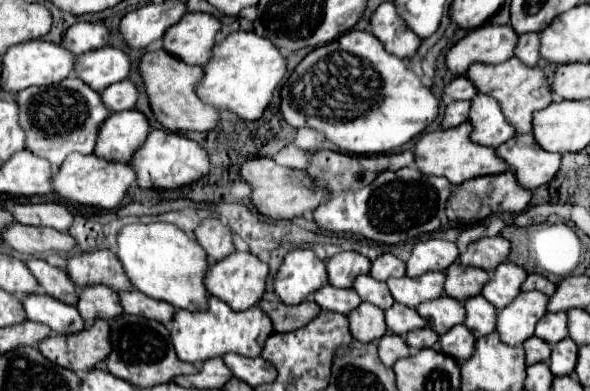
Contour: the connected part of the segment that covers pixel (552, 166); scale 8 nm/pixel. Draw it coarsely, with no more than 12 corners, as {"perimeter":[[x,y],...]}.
{"perimeter":[[533,134],[501,144],[501,156],[531,190],[549,184],[561,154]]}

